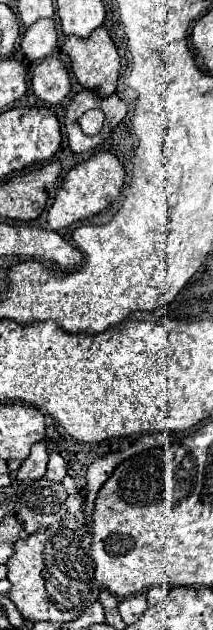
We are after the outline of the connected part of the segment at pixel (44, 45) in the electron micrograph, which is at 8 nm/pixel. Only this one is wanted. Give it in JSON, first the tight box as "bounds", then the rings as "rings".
{"bounds":[21,19,57,61],"rings":[[[39,19],[35,25],[27,27],[21,41],[21,49],[31,61],[45,59],[47,55],[51,55],[55,45],[57,45],[57,29],[53,19]]]}

